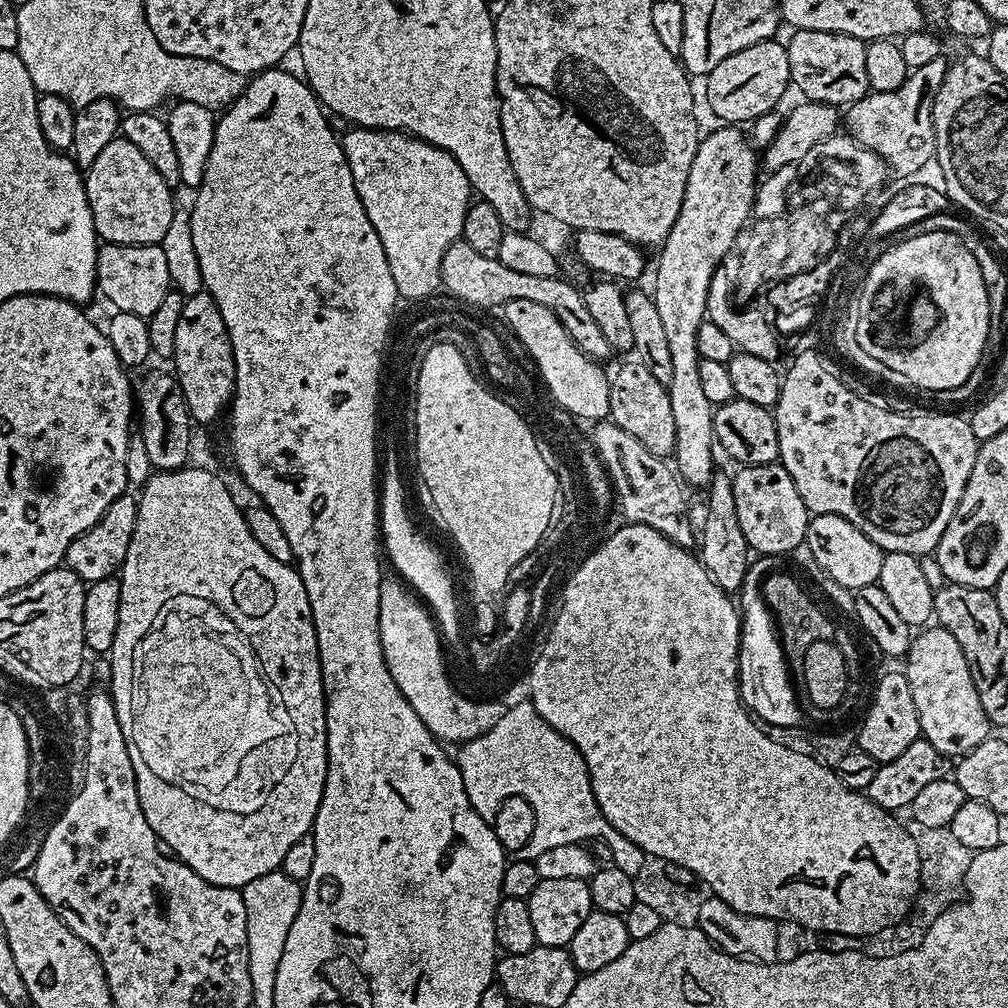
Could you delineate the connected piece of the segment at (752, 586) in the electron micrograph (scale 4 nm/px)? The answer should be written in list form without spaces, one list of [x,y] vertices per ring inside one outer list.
[[[761,555],[749,563],[747,576],[738,593],[738,611],[741,619],[737,679],[740,682],[741,700],[761,723],[796,728],[805,723],[804,712],[798,704],[788,672],[790,666],[784,656],[775,621],[764,602],[762,591],[765,576],[781,569],[782,563],[783,559],[779,556]]]

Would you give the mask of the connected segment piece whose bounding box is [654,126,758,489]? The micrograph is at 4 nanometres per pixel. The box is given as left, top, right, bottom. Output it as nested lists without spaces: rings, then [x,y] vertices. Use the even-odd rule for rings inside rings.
[[[720,126],[717,132],[712,132],[701,139],[698,150],[694,154],[694,162],[690,162],[690,178],[686,178],[686,194],[682,198],[682,210],[678,210],[678,218],[674,222],[674,226],[670,230],[670,234],[665,238],[663,244],[659,245],[658,253],[660,252],[660,265],[656,268],[656,292],[654,291],[654,299],[658,306],[658,314],[662,317],[662,327],[666,333],[666,342],[670,349],[670,359],[673,370],[673,377],[670,378],[670,382],[666,386],[668,393],[670,394],[670,407],[674,413],[674,434],[676,435],[676,450],[674,453],[674,468],[678,473],[681,481],[685,485],[703,489],[712,480],[712,474],[714,471],[714,461],[712,459],[712,449],[714,447],[714,437],[712,435],[712,414],[714,406],[710,402],[710,398],[706,398],[706,394],[702,390],[700,381],[700,375],[698,375],[698,366],[700,365],[701,358],[698,354],[698,330],[702,327],[707,317],[708,311],[706,310],[706,294],[710,292],[710,278],[721,267],[720,264],[724,260],[724,255],[731,250],[736,244],[736,239],[741,236],[745,231],[748,216],[753,215],[752,204],[756,201],[756,190],[758,187],[758,175],[756,176],[756,164],[758,168],[758,152],[747,139],[740,140],[741,129],[736,126]]]

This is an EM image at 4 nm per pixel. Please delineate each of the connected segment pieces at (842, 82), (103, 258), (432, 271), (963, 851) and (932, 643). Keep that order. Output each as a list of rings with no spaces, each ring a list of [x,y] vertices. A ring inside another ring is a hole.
[[[795,29],[786,40],[790,58],[790,84],[813,104],[849,106],[870,92],[866,76],[867,43],[850,34]]]
[[[101,243],[96,253],[96,287],[99,295],[104,295],[117,312],[129,312],[145,318],[158,310],[162,298],[170,290],[168,284],[172,280],[172,272],[168,269],[168,256],[163,252],[160,244],[106,244]]]
[[[355,127],[348,131],[341,137],[343,153],[353,175],[354,188],[386,251],[396,293],[410,302],[424,298],[441,287],[441,262],[445,252],[463,235],[466,210],[472,203],[471,184],[466,172],[448,151],[416,136],[371,128]]]
[[[912,820],[907,825],[907,829],[918,846],[920,886],[923,891],[916,897],[912,910],[905,919],[878,934],[867,937],[868,948],[866,947],[866,952],[867,955],[874,958],[906,954],[919,946],[922,938],[926,938],[930,926],[934,926],[936,919],[961,899],[964,879],[970,870],[973,852],[966,846],[962,846],[962,842],[958,842],[958,838],[954,838],[951,827],[931,828],[930,826],[922,826],[922,822]]]
[[[939,626],[925,627],[920,634],[911,641],[906,655],[906,675],[910,690],[914,690],[920,730],[923,739],[929,740],[943,756],[959,758],[989,739],[990,721],[986,710],[982,710],[966,654],[962,654],[954,634]]]

